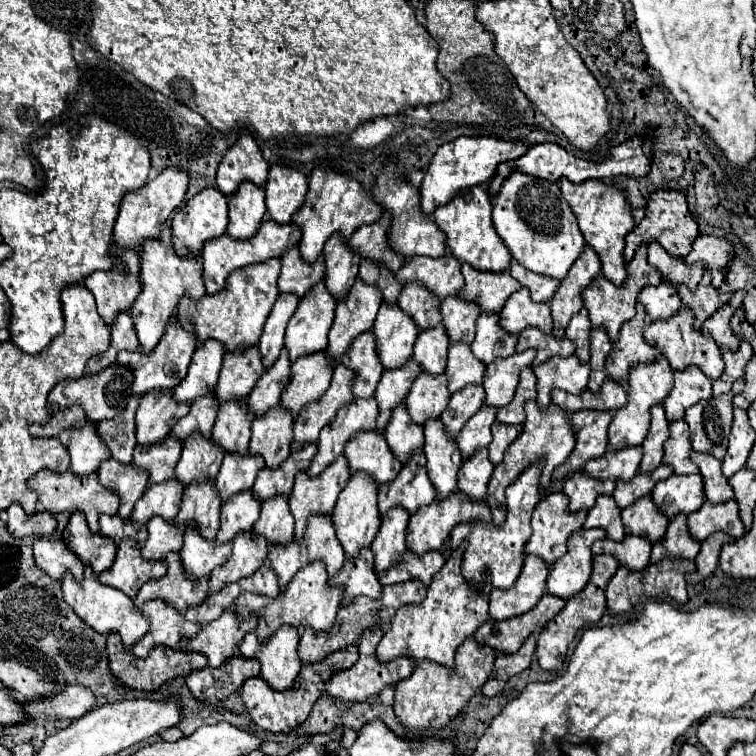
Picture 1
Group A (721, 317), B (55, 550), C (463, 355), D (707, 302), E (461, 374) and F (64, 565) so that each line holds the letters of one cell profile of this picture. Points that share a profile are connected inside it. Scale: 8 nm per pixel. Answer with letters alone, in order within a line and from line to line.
A
B F
C E
D

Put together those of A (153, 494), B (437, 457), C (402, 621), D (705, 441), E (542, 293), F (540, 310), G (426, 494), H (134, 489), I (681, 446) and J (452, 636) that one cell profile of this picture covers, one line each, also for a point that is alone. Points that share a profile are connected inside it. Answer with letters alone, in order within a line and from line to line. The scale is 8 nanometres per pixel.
A
B
C J
D
E
F
G
H
I

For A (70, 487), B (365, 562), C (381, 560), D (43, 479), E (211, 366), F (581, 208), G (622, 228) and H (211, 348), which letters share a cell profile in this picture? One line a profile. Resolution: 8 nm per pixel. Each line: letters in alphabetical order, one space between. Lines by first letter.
A D
B
C
E H
F G

